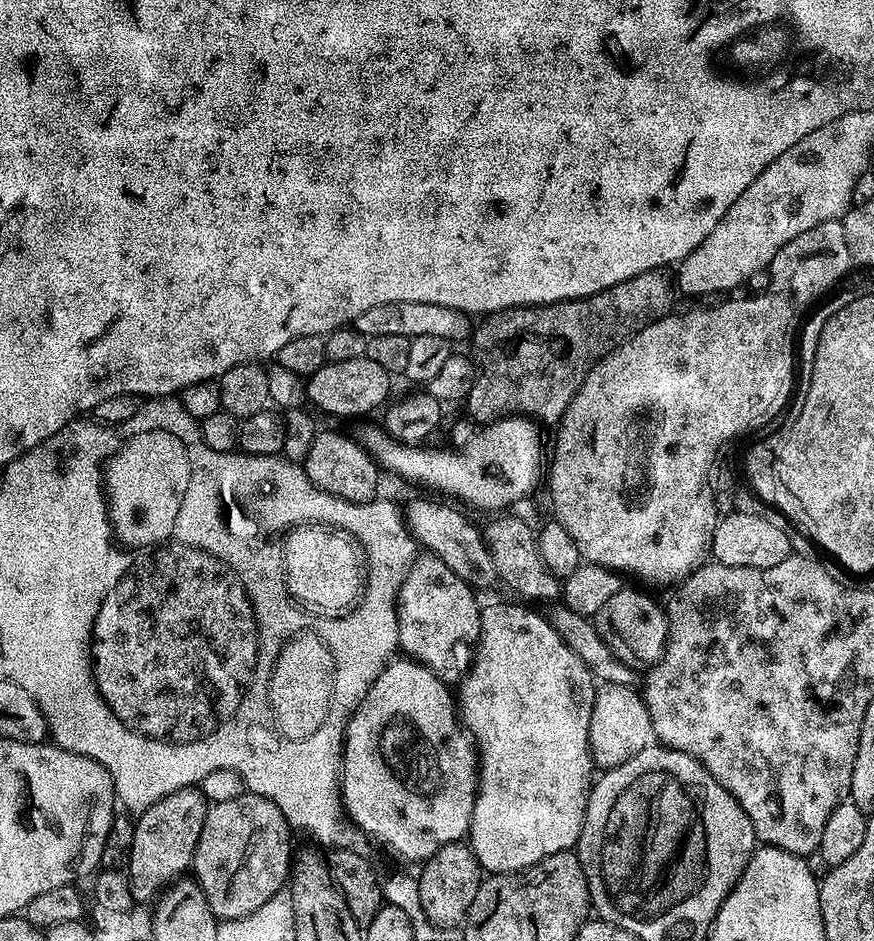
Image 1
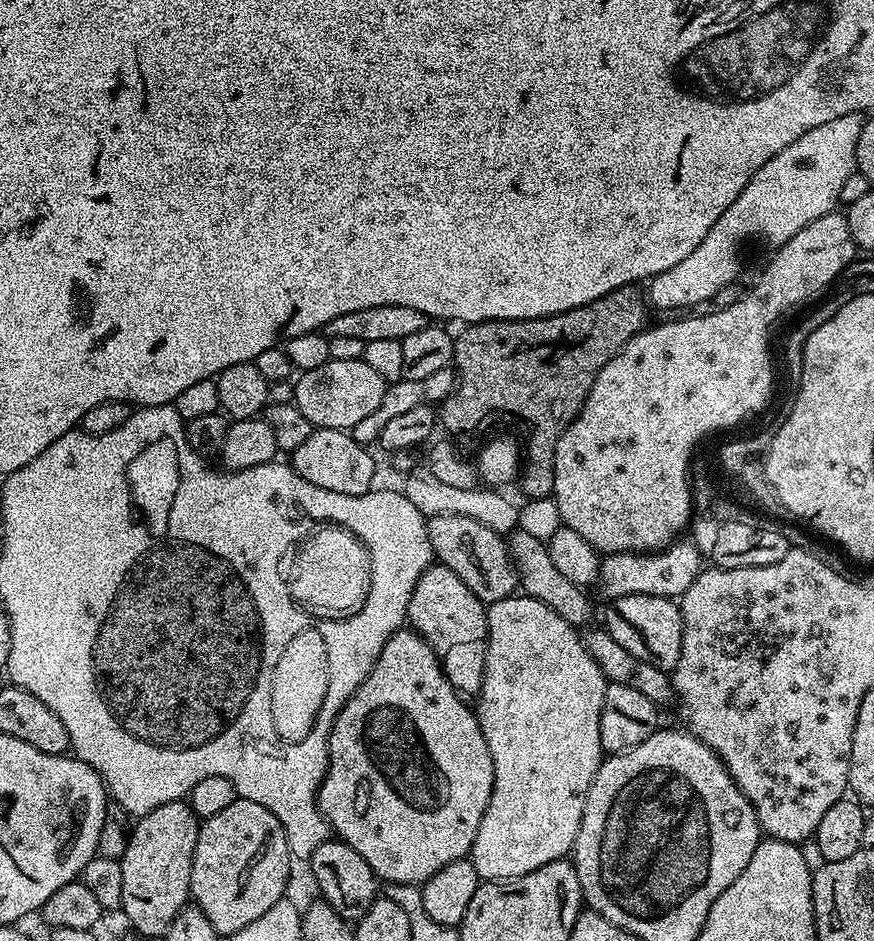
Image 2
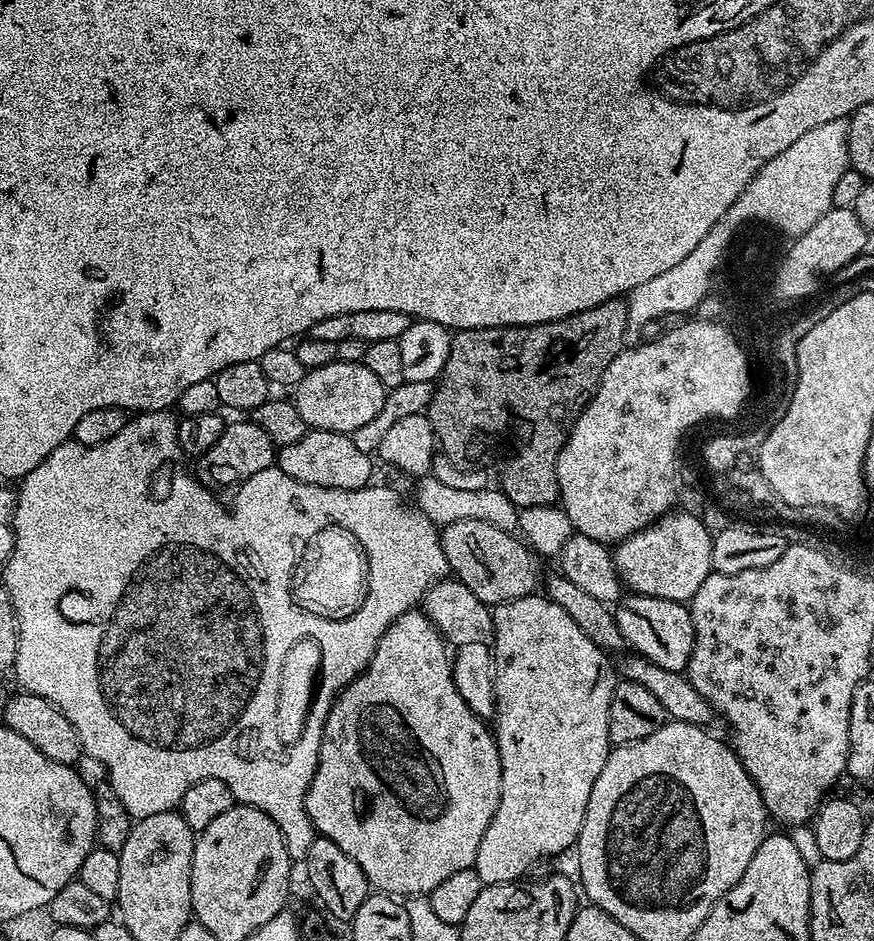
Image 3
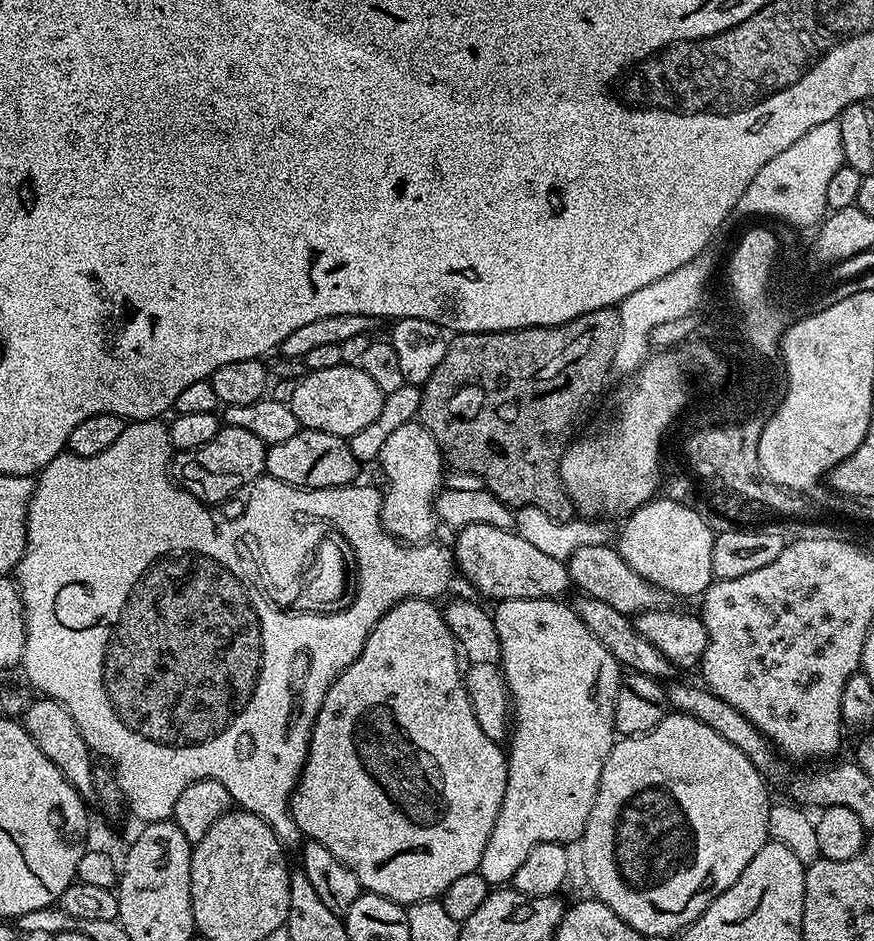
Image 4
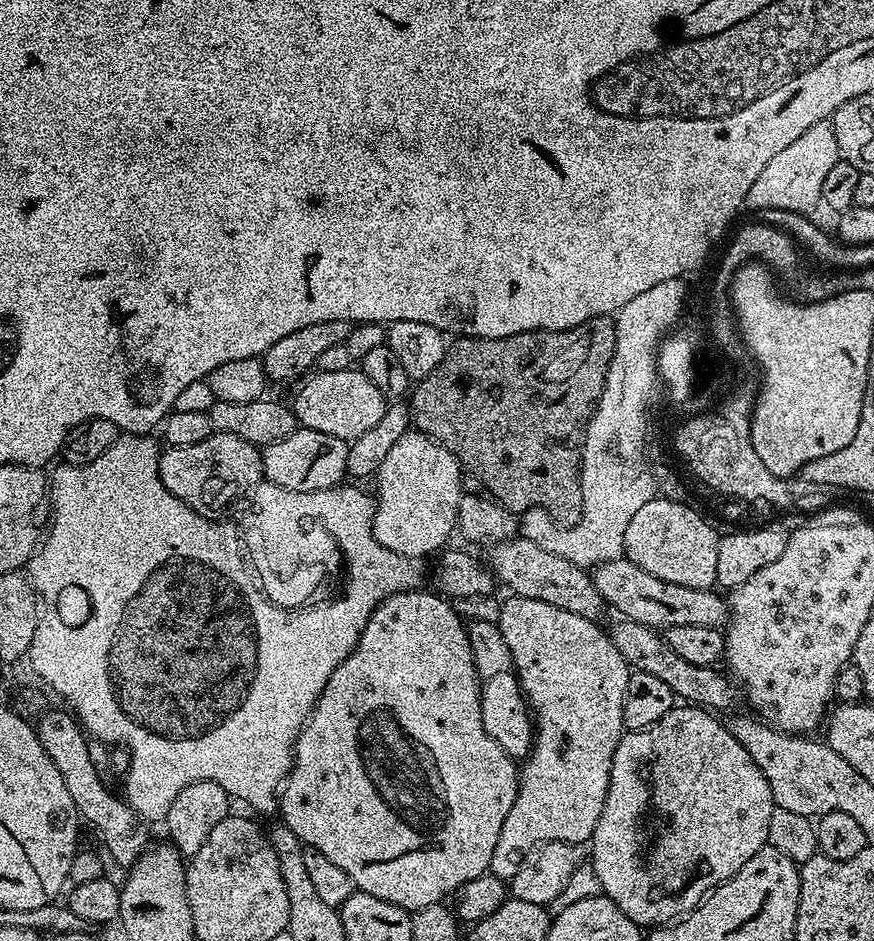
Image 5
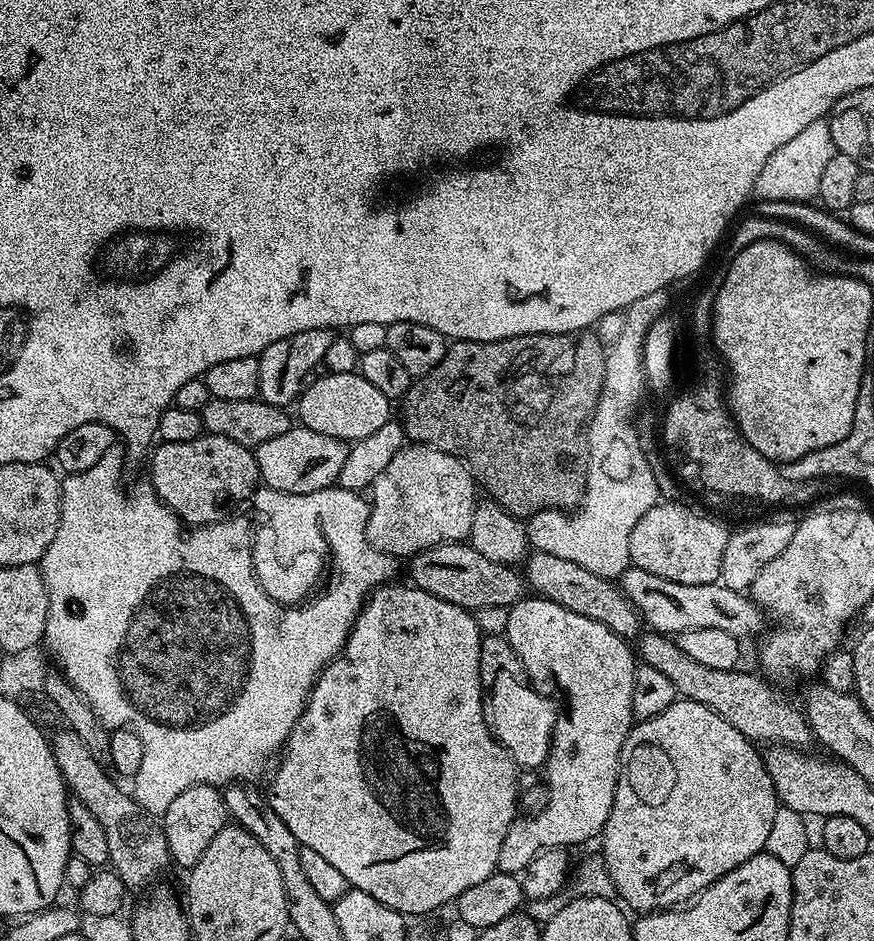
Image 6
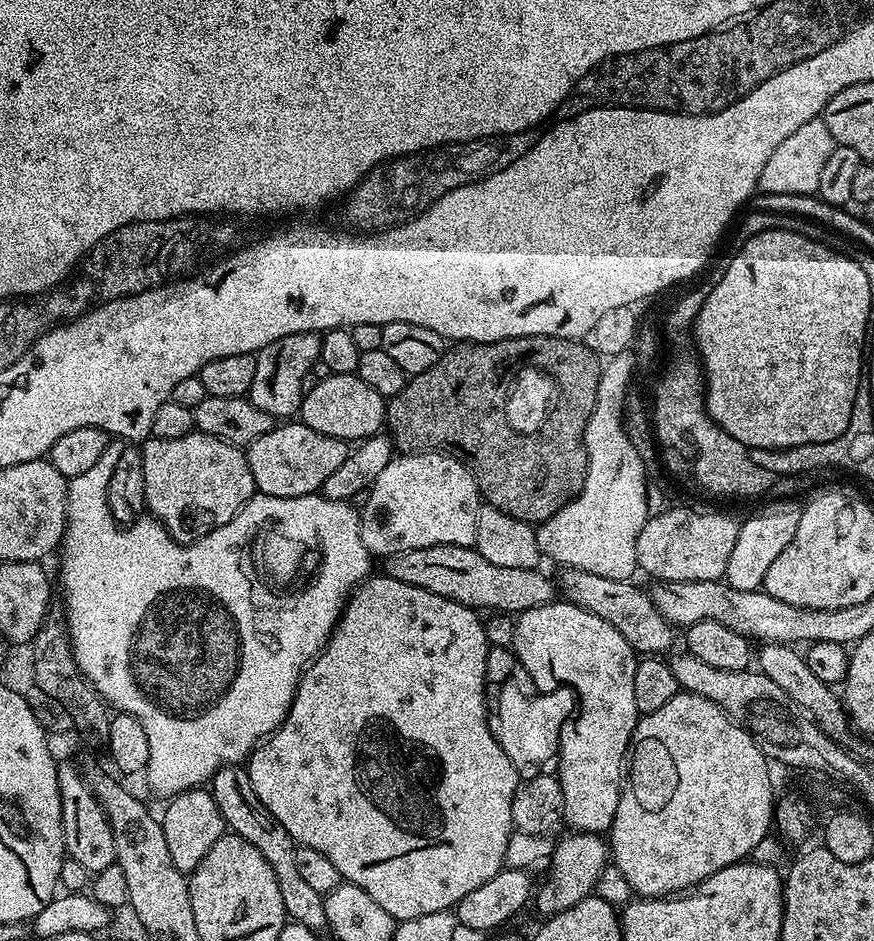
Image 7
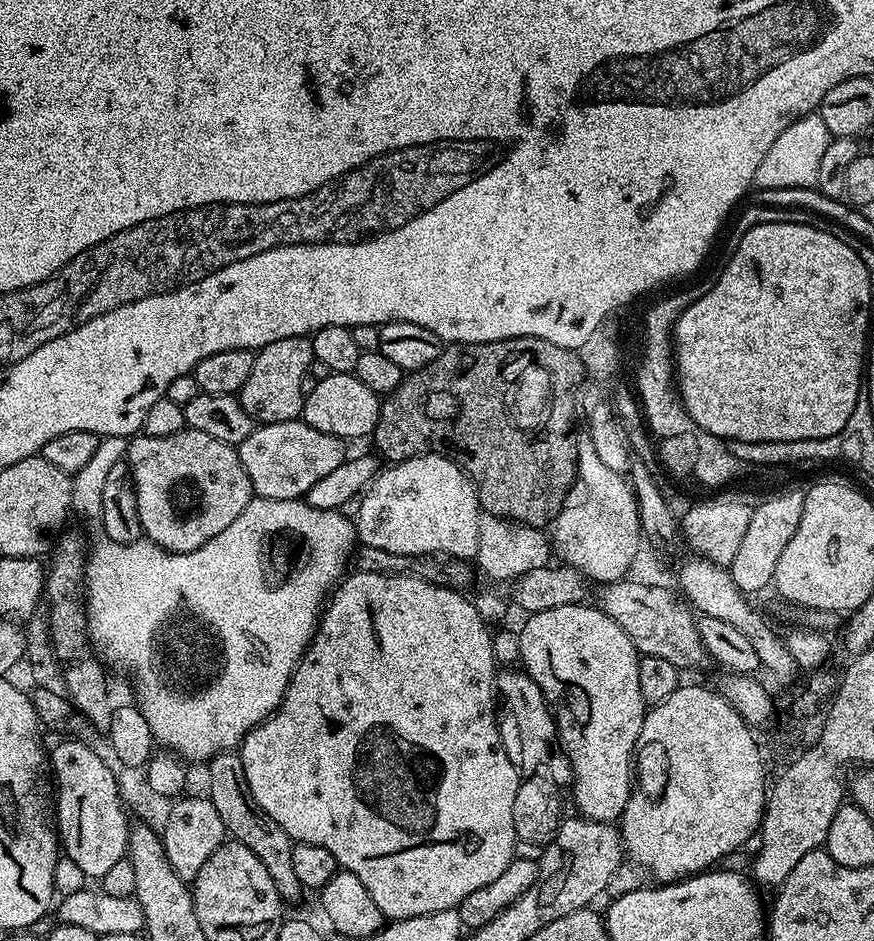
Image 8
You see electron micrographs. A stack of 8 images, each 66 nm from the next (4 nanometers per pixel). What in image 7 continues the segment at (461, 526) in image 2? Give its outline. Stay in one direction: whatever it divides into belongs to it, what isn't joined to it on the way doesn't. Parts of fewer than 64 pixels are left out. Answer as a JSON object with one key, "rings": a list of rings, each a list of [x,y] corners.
{"rings":[[[567,566],[559,569],[558,592],[567,603],[578,606],[598,618],[602,622],[610,622],[626,642],[638,654],[664,654],[678,636],[674,633],[673,625],[669,624],[662,614],[654,606],[651,595],[644,592],[632,580],[615,580],[614,578],[602,578],[602,574],[590,574],[590,570],[578,570]]]}

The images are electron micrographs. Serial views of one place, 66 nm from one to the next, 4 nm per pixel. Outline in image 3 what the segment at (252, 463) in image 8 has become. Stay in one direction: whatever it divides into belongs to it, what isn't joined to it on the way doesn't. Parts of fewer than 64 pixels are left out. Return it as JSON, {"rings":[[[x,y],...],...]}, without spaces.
{"rings":[[[315,430],[305,431],[298,442],[290,442],[283,445],[276,453],[275,467],[282,470],[282,474],[290,474],[298,482],[306,482],[314,486],[326,486],[327,488],[337,488],[338,490],[358,490],[369,487],[372,476],[372,459],[369,453],[358,450],[354,446],[351,435],[342,432],[318,432]]]}

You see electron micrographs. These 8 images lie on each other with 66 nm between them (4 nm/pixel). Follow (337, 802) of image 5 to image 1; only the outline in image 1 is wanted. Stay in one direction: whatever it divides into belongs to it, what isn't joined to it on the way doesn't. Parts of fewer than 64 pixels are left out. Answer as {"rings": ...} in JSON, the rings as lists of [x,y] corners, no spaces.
{"rings":[[[413,658],[404,660],[389,659],[378,674],[370,690],[362,698],[362,702],[352,711],[347,724],[344,725],[344,745],[340,758],[340,778],[338,781],[338,795],[342,801],[343,811],[347,819],[352,822],[369,841],[381,844],[388,852],[401,856],[404,860],[429,860],[436,852],[442,850],[447,844],[463,841],[468,835],[468,827],[472,825],[472,815],[476,805],[476,793],[480,786],[480,769],[478,767],[478,748],[469,731],[462,723],[458,711],[458,700],[453,689],[437,678],[435,672],[430,671],[425,664]]]}

